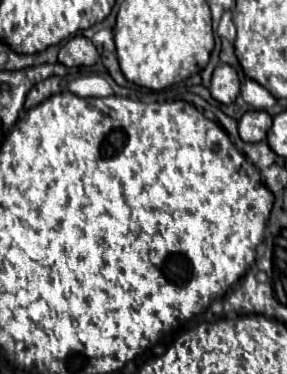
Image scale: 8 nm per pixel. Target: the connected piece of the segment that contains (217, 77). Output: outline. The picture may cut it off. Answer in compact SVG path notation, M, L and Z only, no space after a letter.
M224 63L218 65L212 75L210 93L220 103L234 103L240 93L240 79L238 79L236 69L230 65L224 65Z

